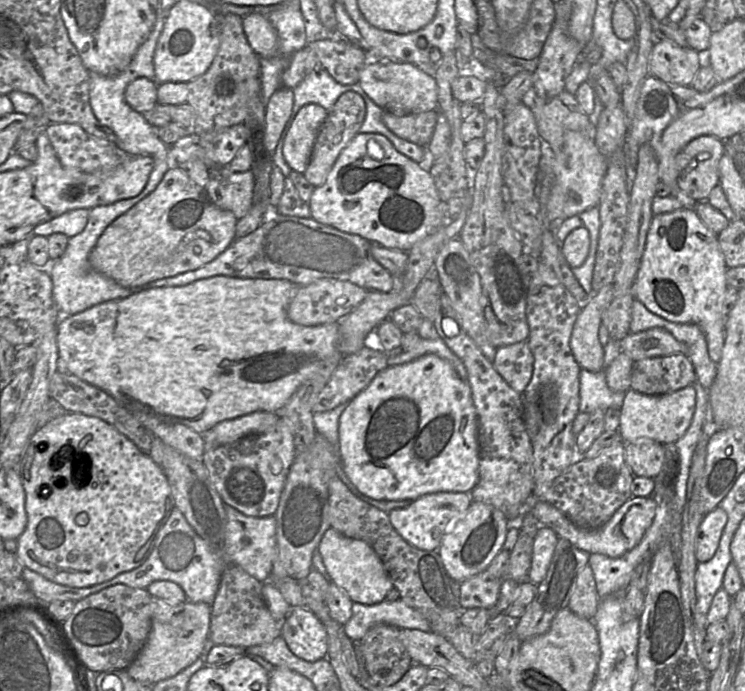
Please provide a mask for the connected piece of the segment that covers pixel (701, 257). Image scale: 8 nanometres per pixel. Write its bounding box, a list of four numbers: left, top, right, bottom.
[632,208,727,365]

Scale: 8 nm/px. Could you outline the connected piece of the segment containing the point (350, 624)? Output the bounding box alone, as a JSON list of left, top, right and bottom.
[343,599,431,642]

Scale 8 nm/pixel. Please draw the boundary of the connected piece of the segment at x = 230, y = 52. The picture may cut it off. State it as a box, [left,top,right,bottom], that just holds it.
[157,14,260,137]

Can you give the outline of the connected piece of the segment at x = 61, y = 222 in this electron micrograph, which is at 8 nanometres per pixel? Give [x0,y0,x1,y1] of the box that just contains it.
[32,209,88,238]

